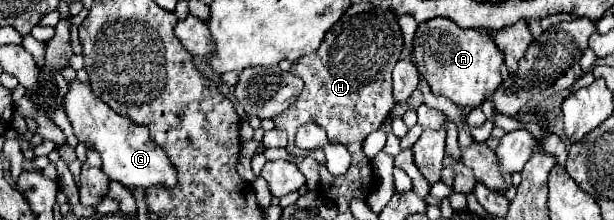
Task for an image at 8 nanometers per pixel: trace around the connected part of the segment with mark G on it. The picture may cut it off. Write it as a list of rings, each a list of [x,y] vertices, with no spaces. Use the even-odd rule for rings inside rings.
[[[78,79],[68,83],[68,93],[64,95],[64,111],[68,115],[68,121],[72,123],[74,135],[80,143],[84,143],[88,149],[98,151],[102,157],[102,171],[112,179],[126,187],[142,187],[148,189],[150,185],[164,183],[166,187],[176,185],[176,171],[172,163],[168,161],[162,147],[158,147],[148,127],[136,125],[124,115],[118,115],[114,109],[110,109],[102,99],[98,99],[92,93],[92,87],[88,83],[82,83]]]

